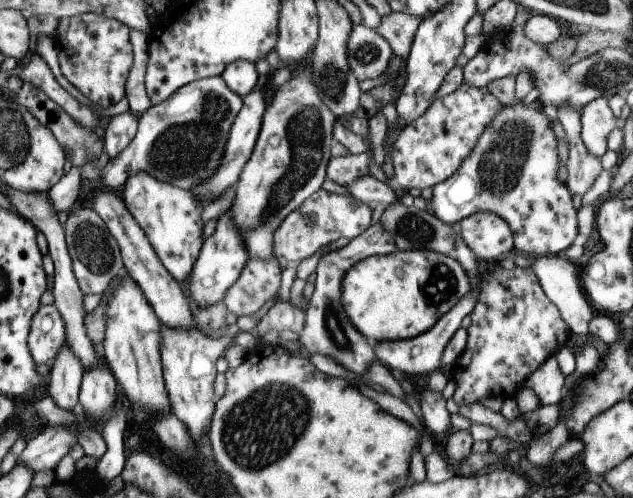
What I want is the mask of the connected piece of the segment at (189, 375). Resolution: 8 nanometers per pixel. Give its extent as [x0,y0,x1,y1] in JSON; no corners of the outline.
[158,322,238,445]

